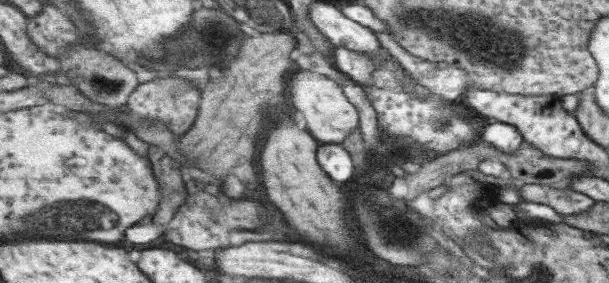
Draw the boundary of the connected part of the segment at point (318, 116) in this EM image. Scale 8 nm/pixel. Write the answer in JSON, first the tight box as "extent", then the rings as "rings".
{"extent":[290,69,358,145],"rings":[[[297,69],[291,76],[290,107],[301,112],[306,128],[322,144],[340,145],[358,126],[357,108],[346,98],[342,88],[326,76]]]}

